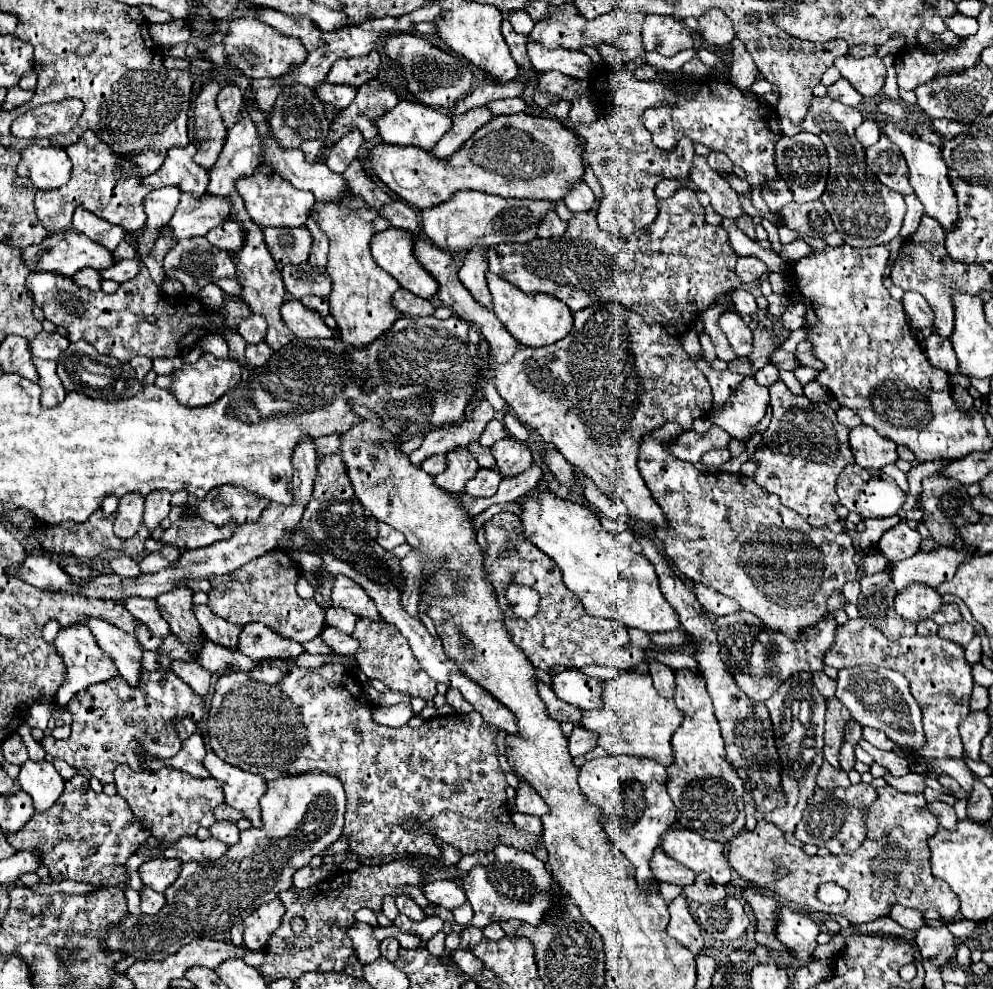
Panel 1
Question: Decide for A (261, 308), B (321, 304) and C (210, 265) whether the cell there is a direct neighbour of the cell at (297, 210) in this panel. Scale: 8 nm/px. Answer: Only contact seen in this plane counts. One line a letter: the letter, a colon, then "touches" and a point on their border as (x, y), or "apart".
A: touches (248, 215)
B: apart
C: apart

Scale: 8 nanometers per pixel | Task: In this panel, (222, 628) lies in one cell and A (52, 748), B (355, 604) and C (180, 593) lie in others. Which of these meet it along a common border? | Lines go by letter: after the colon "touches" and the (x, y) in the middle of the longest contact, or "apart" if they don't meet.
A: apart
B: apart
C: touches (197, 621)

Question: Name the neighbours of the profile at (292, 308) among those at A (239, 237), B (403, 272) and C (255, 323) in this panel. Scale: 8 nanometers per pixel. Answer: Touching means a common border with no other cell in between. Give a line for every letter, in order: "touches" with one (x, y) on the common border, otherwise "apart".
A: apart
B: apart
C: apart

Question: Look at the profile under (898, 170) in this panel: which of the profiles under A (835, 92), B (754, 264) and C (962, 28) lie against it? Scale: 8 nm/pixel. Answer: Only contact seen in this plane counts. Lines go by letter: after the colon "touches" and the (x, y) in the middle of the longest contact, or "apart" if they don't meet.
A: apart
B: apart
C: apart

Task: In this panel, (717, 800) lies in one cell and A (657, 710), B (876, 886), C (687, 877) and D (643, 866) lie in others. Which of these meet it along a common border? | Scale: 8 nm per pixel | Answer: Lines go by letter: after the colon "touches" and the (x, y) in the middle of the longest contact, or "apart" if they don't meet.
A: touches (675, 731)
B: touches (734, 838)
C: apart
D: touches (670, 796)

